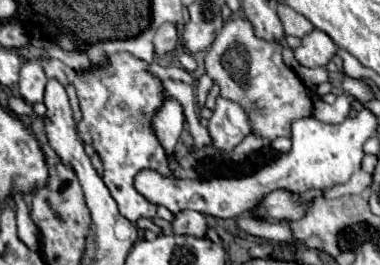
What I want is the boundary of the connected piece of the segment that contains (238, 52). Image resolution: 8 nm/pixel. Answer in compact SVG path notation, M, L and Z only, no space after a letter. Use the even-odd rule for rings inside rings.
M232 17L224 23L208 49L204 65L206 75L218 85L220 97L238 103L248 115L252 133L266 143L278 137L290 137L292 121L312 115L312 99L302 79L282 61L282 45L258 39L246 19Z

